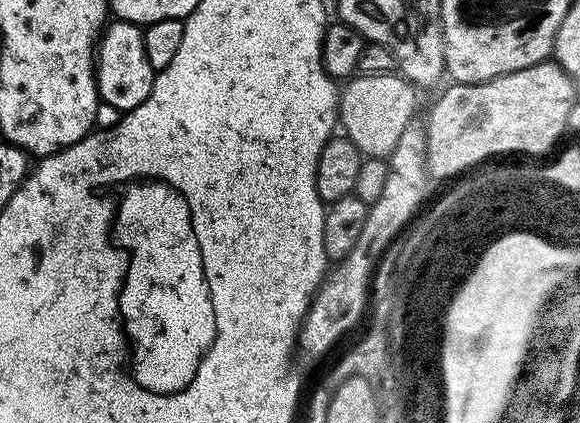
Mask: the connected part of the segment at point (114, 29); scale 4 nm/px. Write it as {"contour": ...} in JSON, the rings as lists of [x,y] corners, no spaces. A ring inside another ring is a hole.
{"contour":[[[112,21],[105,26],[94,56],[96,65],[96,92],[101,103],[109,103],[122,112],[133,111],[149,99],[155,71],[147,60],[143,30],[139,24]]]}

